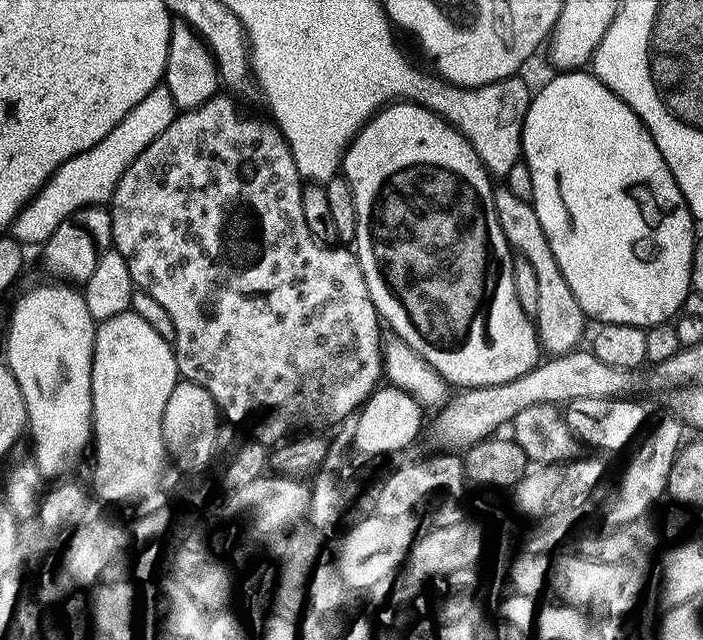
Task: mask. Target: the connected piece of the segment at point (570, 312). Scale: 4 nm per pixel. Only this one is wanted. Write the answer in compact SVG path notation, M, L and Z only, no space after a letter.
M500 186L493 191L494 210L498 214L498 226L502 226L502 234L508 239L508 246L513 253L526 262L534 269L534 275L538 282L538 310L534 313L534 323L536 326L536 339L540 341L540 347L549 357L565 355L573 351L579 345L579 340L584 336L584 323L586 317L582 306L578 306L578 298L574 298L574 290L566 286L566 278L562 278L562 270L558 270L558 262L554 258L554 250L550 250L550 242L546 242L546 230L542 230L542 222L538 222L536 207L527 200L518 198L512 194L508 187Z

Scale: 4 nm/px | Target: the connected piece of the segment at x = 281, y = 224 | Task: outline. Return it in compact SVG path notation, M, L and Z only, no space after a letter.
M217 94L210 97L206 102L202 102L202 106L183 109L183 111L176 115L174 122L170 122L170 126L166 126L166 130L162 130L162 134L158 134L158 138L154 138L154 142L150 142L150 146L146 146L146 150L142 150L142 154L138 154L138 158L134 158L134 162L130 162L130 166L122 174L122 178L118 178L118 186L112 191L110 201L110 211L112 213L112 242L114 251L122 254L122 258L126 258L126 266L130 266L133 285L135 285L137 289L145 291L146 294L150 294L150 297L154 298L154 301L158 302L170 316L175 334L175 339L171 341L171 345L172 351L176 354L177 373L179 373L183 379L202 386L202 390L206 390L206 394L210 394L210 398L214 398L216 409L220 411L221 417L223 417L229 425L243 426L245 429L253 428L253 430L248 430L254 433L255 439L259 440L261 444L265 446L279 446L285 443L293 434L299 433L301 430L324 430L327 424L336 424L339 420L346 419L348 415L351 417L353 413L363 405L364 401L376 391L378 385L381 383L384 370L382 335L380 336L380 328L382 329L382 326L378 321L376 307L370 298L370 290L366 286L366 278L362 274L360 259L356 257L355 251L349 250L344 246L329 246L320 243L316 240L314 234L310 232L309 227L306 226L306 220L302 214L302 177L299 170L296 169L292 152L288 148L288 143L285 142L283 134L280 133L279 128L276 127L271 119L265 118L264 121L260 121L258 117L251 116L235 99L239 100L232 94Z

